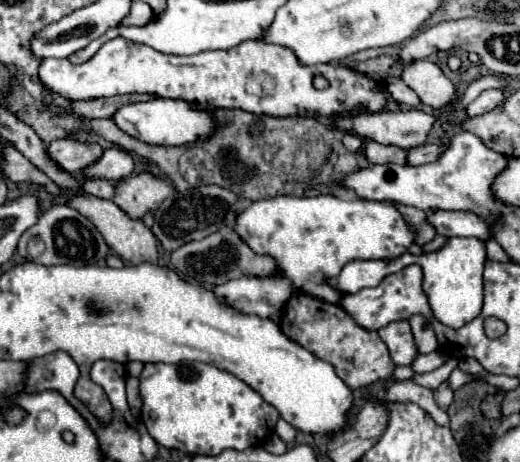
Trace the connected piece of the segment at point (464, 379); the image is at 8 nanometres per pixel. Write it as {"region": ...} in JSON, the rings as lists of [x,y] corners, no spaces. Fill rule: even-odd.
{"region":[[[454,369],[454,371],[452,371],[452,375],[448,377],[448,385],[450,385],[450,389],[452,389],[452,391],[456,391],[456,389],[460,389],[464,383],[468,383],[468,381],[472,381],[472,379],[474,379],[472,375],[464,375],[464,371]]]}

